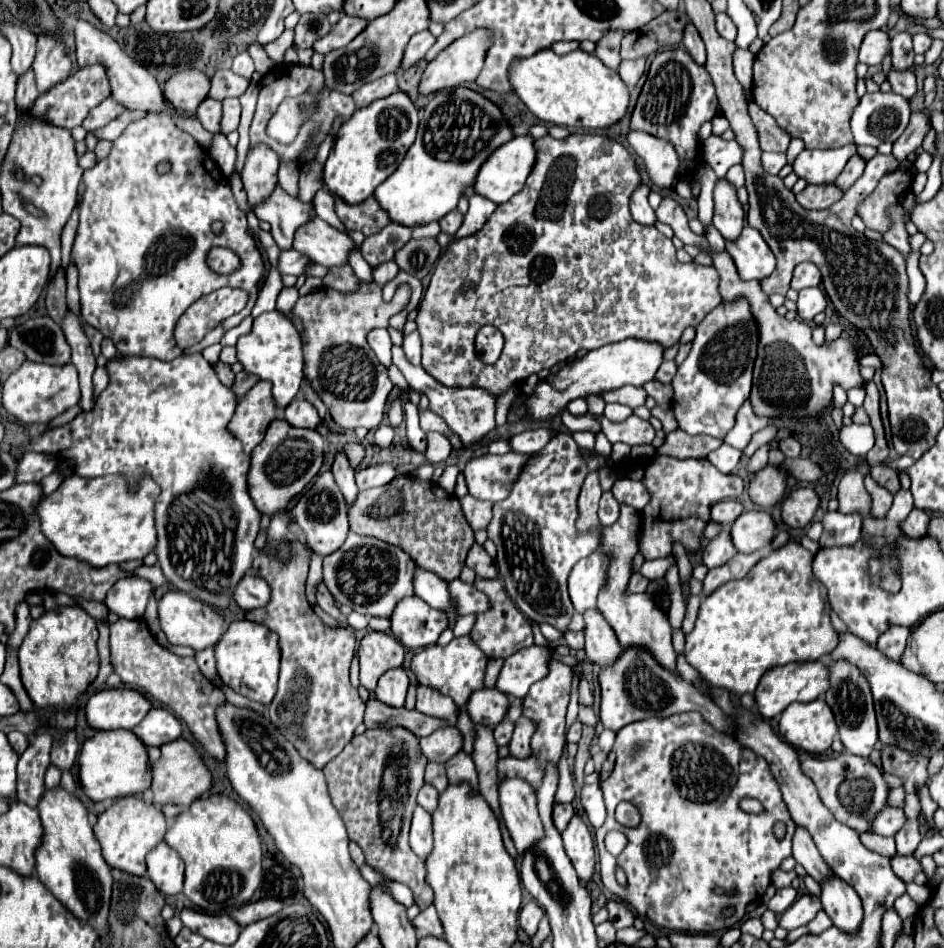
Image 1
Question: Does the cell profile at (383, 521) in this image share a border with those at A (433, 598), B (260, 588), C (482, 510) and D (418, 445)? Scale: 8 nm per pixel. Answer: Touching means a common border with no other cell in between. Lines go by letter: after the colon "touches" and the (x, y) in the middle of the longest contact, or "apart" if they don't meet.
A: touches (431, 571)
B: apart
C: touches (465, 517)
D: apart

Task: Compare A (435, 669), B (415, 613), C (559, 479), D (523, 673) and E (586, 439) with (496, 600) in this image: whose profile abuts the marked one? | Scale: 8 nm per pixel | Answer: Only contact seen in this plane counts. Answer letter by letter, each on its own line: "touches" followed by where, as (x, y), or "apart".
A: touches (478, 646)
B: apart
C: touches (510, 598)
D: touches (517, 651)
E: apart

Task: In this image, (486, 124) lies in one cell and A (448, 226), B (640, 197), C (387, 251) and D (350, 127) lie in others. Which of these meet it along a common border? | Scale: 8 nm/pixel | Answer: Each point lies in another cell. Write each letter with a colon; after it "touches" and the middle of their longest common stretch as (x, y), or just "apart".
A: touches (446, 214)
B: apart
C: touches (401, 224)
D: touches (403, 157)

